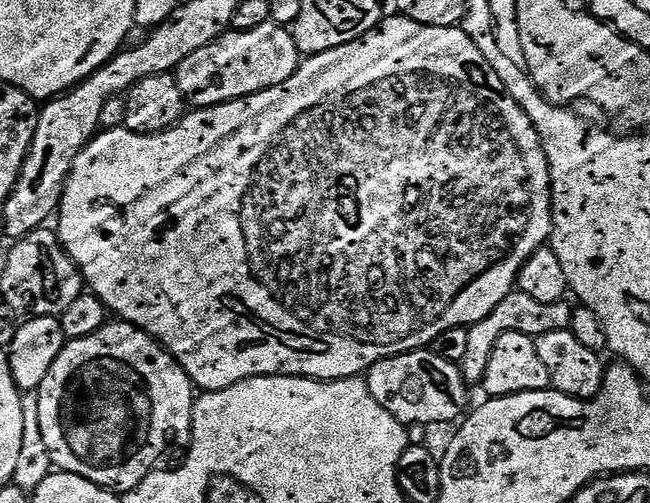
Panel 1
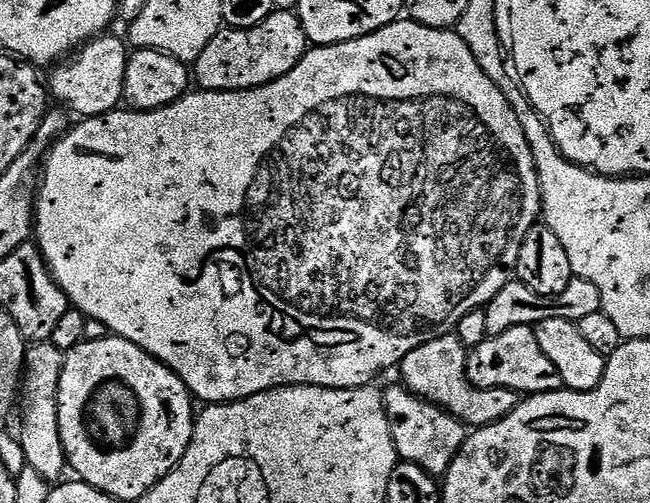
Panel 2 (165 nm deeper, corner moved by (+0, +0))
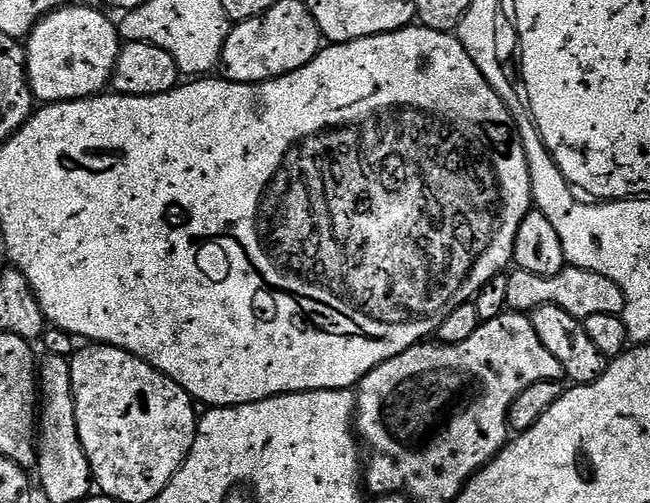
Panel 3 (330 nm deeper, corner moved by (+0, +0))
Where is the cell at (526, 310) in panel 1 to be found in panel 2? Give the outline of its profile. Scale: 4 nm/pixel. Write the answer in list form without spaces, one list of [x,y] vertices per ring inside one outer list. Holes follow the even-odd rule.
[[[574,278],[566,290],[557,296],[543,296],[534,294],[530,286],[521,284],[518,279],[509,280],[498,294],[486,306],[486,326],[489,336],[497,336],[514,326],[523,324],[535,326],[546,322],[546,318],[566,318],[567,320],[579,321],[586,318],[589,314],[598,314],[602,311],[602,294],[598,294],[598,286],[586,278]]]

